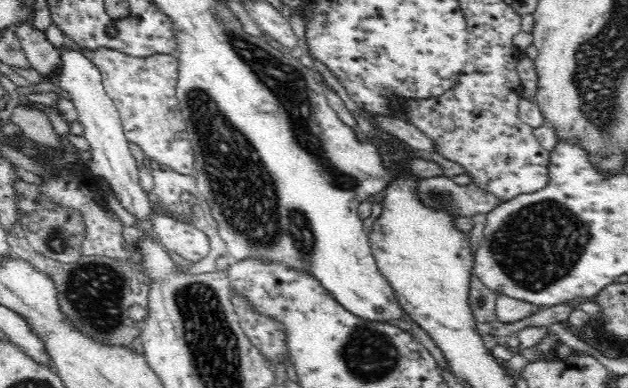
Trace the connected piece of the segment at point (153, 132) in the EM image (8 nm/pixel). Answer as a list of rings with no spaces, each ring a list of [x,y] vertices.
[[[118,49],[89,50],[86,57],[100,71],[106,94],[112,99],[119,114],[124,137],[142,149],[144,155],[160,164],[170,167],[180,174],[189,175],[194,168],[194,155],[187,144],[184,132],[186,125],[179,113],[175,100],[175,60],[174,55],[152,53],[147,57],[134,57]]]

